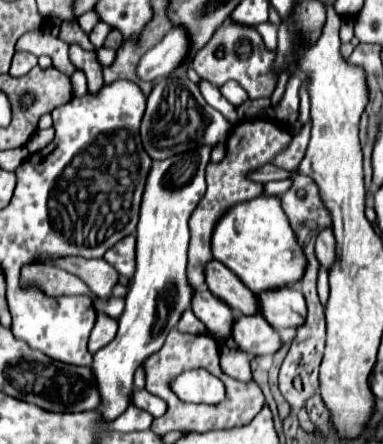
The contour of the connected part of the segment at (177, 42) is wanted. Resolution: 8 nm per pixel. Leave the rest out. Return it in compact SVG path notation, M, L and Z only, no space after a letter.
M171 28L157 46L141 56L137 64L139 80L153 82L159 78L167 78L173 72L173 66L181 62L181 54L185 54L185 30Z

